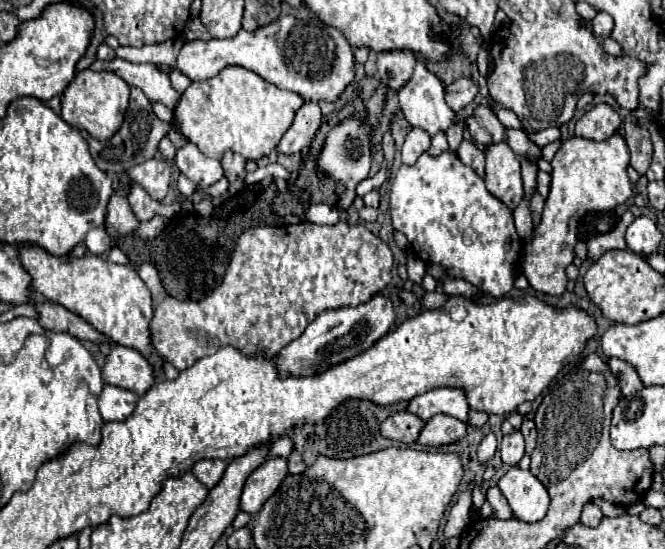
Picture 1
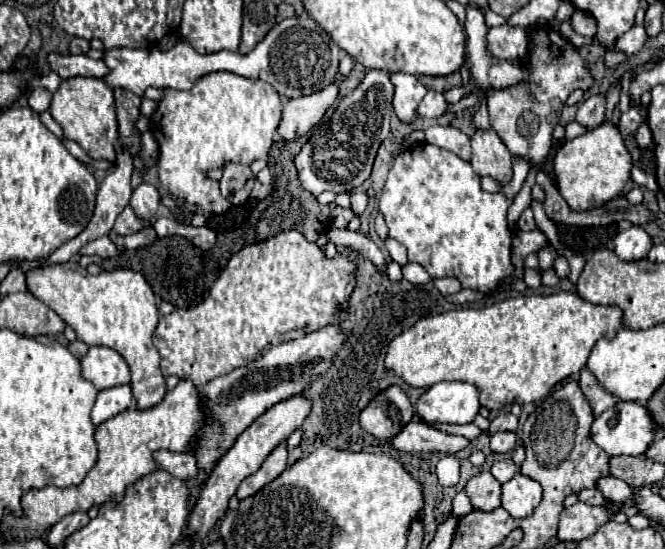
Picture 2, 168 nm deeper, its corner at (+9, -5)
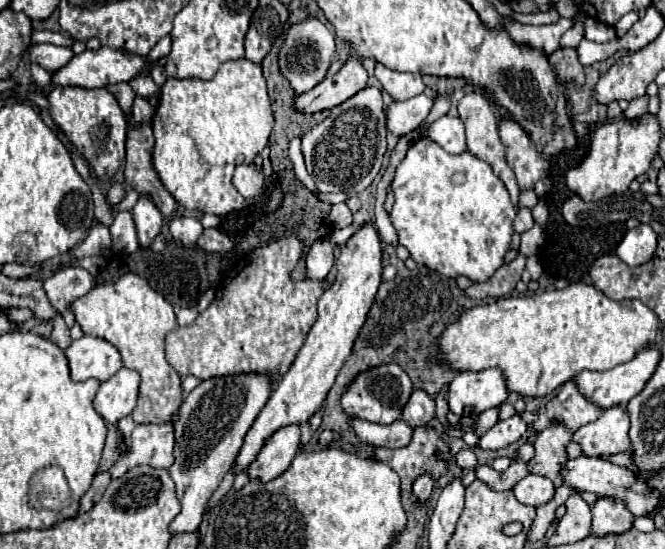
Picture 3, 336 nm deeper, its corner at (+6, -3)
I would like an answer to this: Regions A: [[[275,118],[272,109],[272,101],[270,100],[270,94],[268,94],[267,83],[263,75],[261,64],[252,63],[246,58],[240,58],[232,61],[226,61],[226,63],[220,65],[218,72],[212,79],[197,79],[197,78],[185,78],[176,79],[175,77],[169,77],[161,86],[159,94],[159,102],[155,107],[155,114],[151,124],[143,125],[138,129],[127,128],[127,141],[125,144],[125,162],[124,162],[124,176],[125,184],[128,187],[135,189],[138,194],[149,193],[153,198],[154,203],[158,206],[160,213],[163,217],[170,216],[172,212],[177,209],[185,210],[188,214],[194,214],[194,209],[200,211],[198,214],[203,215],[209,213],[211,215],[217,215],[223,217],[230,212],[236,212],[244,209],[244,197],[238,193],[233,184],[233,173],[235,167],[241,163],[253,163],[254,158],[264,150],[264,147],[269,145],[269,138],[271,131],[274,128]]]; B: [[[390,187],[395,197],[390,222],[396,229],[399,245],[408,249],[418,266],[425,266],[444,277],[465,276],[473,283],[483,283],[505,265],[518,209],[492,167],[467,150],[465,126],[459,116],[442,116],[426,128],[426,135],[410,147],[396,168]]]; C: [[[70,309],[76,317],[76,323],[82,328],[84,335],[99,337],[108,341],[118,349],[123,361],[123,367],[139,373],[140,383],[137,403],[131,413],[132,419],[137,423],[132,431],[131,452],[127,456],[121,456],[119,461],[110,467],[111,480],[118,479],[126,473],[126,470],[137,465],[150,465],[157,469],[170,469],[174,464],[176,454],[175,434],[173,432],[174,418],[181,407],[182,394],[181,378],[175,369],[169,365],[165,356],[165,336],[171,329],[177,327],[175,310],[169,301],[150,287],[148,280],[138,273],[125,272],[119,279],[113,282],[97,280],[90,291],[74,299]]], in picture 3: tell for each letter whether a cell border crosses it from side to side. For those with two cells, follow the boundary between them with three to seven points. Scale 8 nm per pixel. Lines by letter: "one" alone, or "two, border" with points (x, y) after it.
A: two, border (151, 124), (150, 127), (154, 140), (151, 152), (153, 168), (159, 180), (179, 207)
B: two, border (425, 135), (450, 153), (459, 153), (467, 150)
C: two, border (171, 422), (154, 423), (137, 424)

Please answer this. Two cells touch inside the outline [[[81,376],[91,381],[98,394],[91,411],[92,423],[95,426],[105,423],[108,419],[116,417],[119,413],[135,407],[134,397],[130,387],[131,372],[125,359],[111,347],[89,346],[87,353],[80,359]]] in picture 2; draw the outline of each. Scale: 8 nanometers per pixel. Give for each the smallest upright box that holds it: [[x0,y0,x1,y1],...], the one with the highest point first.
[[80,346,131,391],[90,383,135,426]]

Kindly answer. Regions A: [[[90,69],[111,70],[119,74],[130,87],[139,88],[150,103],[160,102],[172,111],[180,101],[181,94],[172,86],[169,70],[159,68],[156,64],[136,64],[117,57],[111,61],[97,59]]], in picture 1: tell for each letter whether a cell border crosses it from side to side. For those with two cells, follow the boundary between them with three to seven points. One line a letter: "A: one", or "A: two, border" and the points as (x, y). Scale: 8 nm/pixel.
A: one

